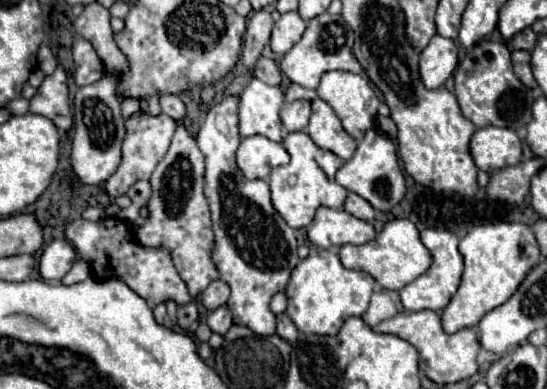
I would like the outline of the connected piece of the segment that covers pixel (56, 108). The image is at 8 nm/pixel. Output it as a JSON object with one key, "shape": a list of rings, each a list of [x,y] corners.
{"shape":[[[62,67],[42,81],[38,93],[30,99],[30,113],[48,117],[62,133],[62,141],[66,141],[66,135],[72,129],[72,109],[68,101],[66,73]]]}

